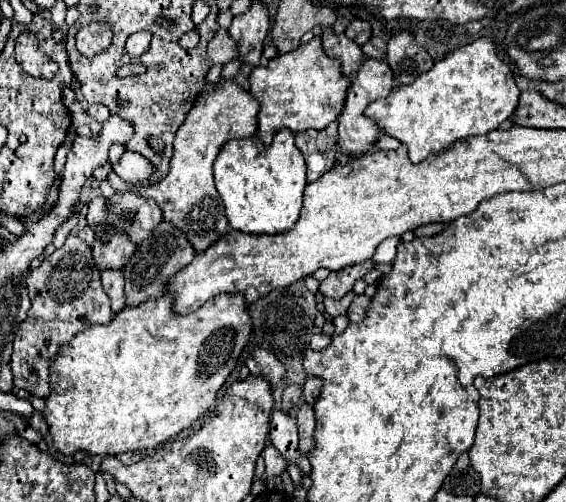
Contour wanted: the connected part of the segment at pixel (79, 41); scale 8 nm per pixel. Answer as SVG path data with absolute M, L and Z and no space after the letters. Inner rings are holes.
M107 21L83 25L76 34L76 47L86 57L93 57L111 45L113 31Z

